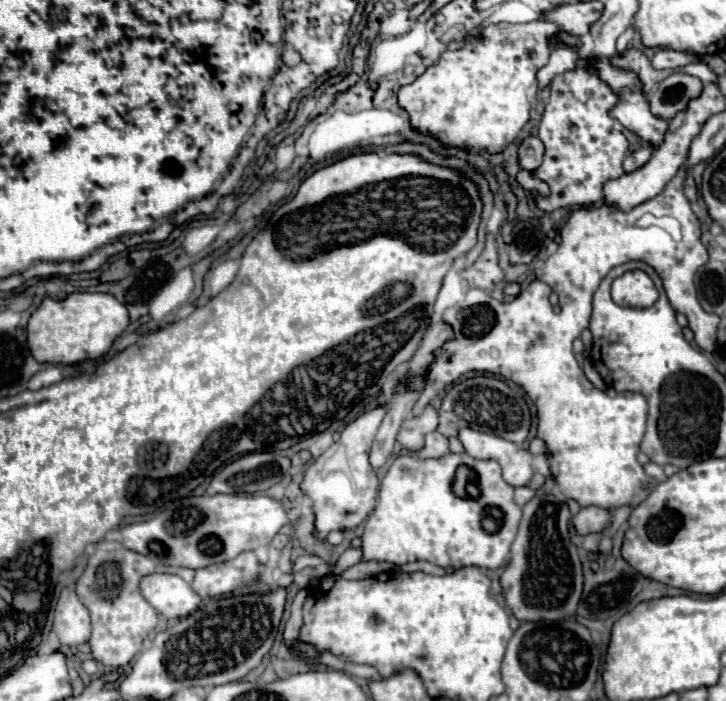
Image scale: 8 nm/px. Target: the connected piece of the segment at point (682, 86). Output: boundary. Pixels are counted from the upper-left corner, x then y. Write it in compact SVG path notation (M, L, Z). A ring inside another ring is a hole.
M676 71L670 77L666 77L658 89L654 89L648 95L650 111L658 119L672 119L676 113L686 111L688 103L696 99L702 91L702 81L698 77L692 77L684 71Z

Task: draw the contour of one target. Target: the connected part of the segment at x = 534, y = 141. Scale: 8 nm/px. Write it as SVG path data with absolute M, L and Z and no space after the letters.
M528 135L526 139L520 141L518 145L518 165L526 171L534 171L544 157L544 145L538 137Z

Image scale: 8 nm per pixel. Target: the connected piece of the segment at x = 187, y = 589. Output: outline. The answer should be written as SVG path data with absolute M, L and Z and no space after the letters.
M146 575L140 581L140 589L144 599L166 619L188 617L200 605L200 597L192 591L190 583L178 575Z

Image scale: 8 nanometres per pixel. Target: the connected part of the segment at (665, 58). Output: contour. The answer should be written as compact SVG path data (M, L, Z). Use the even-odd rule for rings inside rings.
M658 49L652 59L652 67L654 69L682 69L684 65L688 65L692 61L696 61L694 55L674 51L674 49Z

